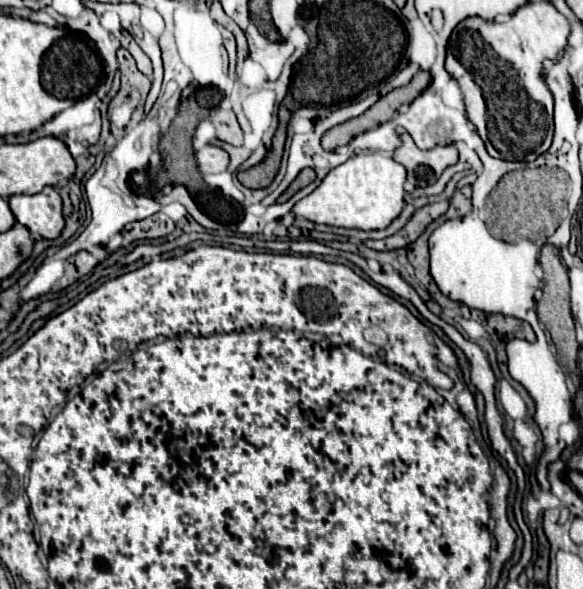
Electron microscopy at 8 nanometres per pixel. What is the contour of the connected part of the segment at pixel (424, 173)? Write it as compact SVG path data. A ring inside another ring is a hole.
M402 133L402 147L394 151L394 161L402 163L408 171L406 189L412 191L416 187L426 187L436 183L442 171L458 161L458 149L454 145L434 147L434 149L418 149L408 133Z

